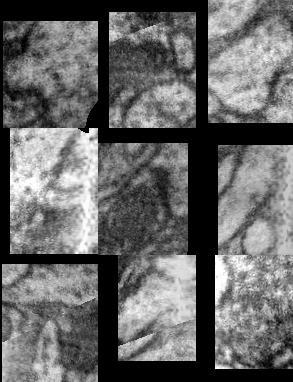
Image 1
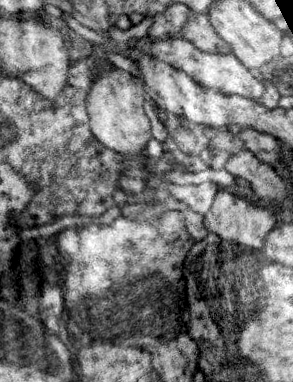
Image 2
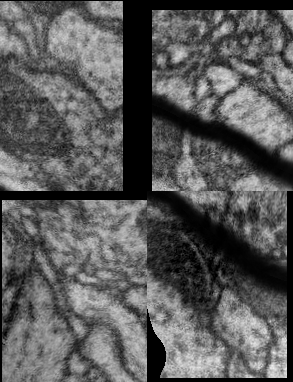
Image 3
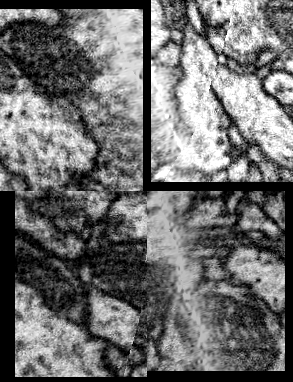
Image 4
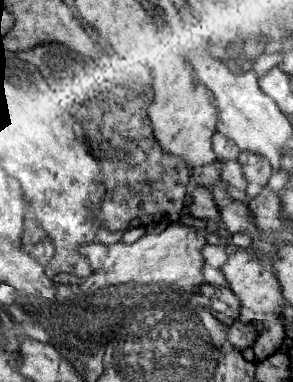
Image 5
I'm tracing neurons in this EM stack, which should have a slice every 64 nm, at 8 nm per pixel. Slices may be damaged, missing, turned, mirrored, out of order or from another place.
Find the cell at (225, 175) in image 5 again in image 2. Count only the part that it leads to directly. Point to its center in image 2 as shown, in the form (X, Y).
(158, 130)

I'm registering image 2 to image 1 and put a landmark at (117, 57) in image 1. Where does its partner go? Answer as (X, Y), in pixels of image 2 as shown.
(127, 297)

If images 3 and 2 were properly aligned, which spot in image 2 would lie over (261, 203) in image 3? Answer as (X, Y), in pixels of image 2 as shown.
(81, 170)

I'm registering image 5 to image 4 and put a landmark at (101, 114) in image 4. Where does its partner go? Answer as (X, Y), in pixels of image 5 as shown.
(97, 134)

